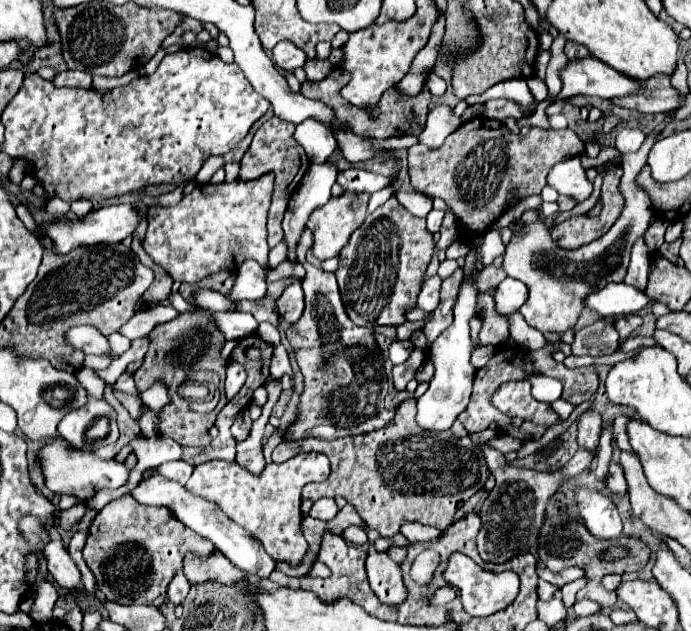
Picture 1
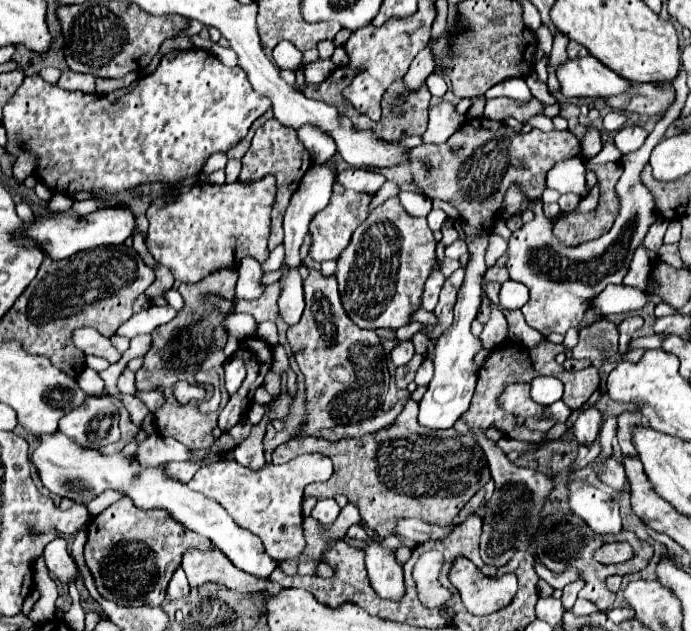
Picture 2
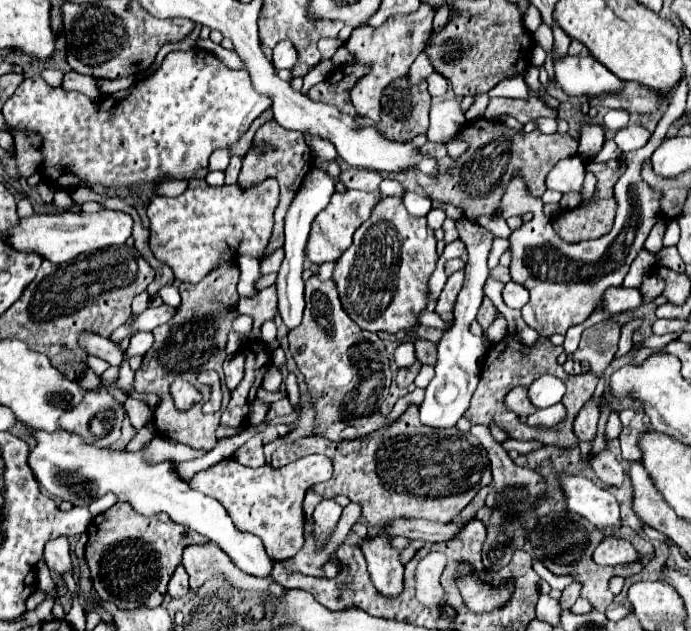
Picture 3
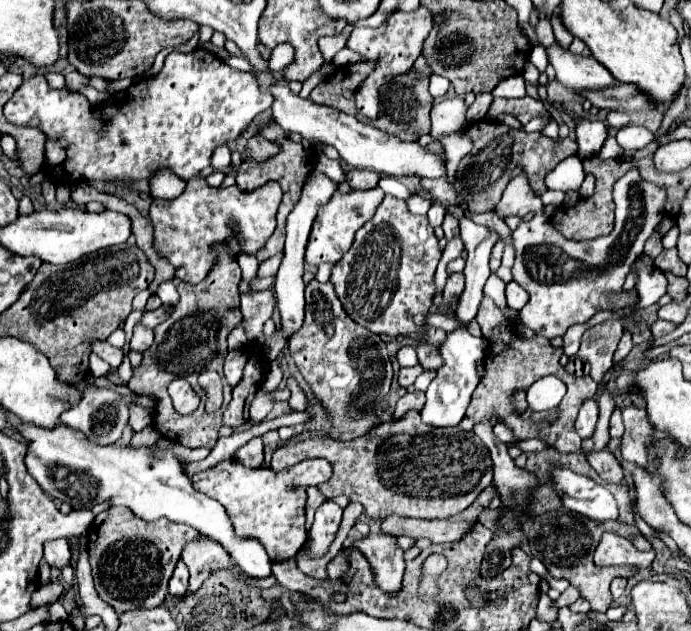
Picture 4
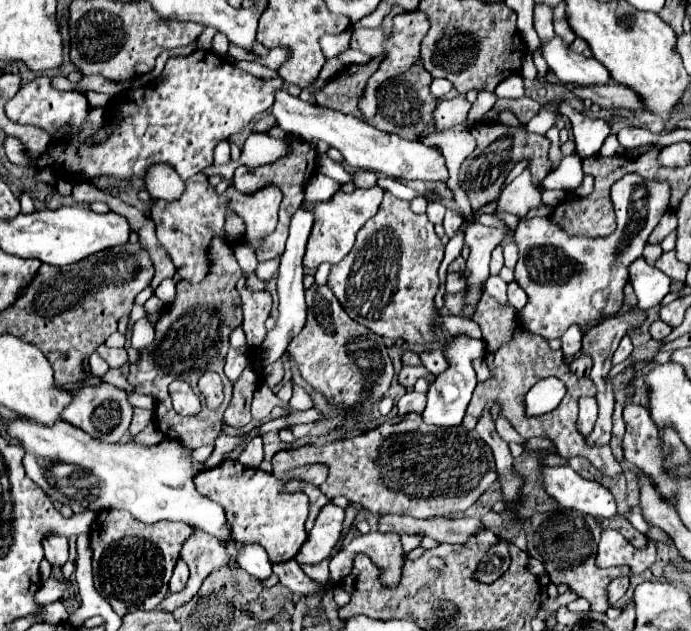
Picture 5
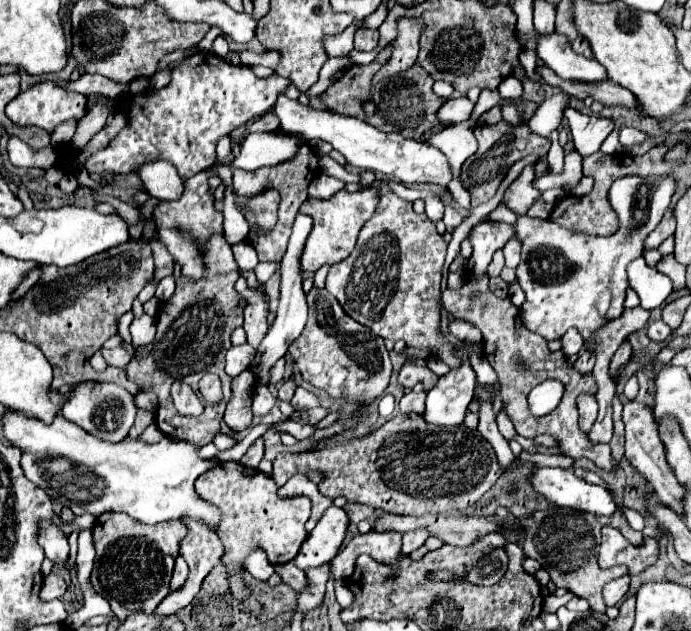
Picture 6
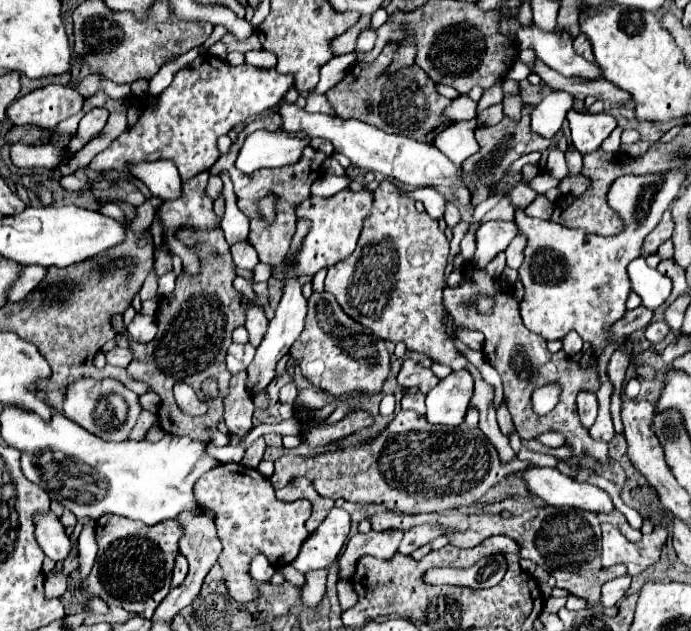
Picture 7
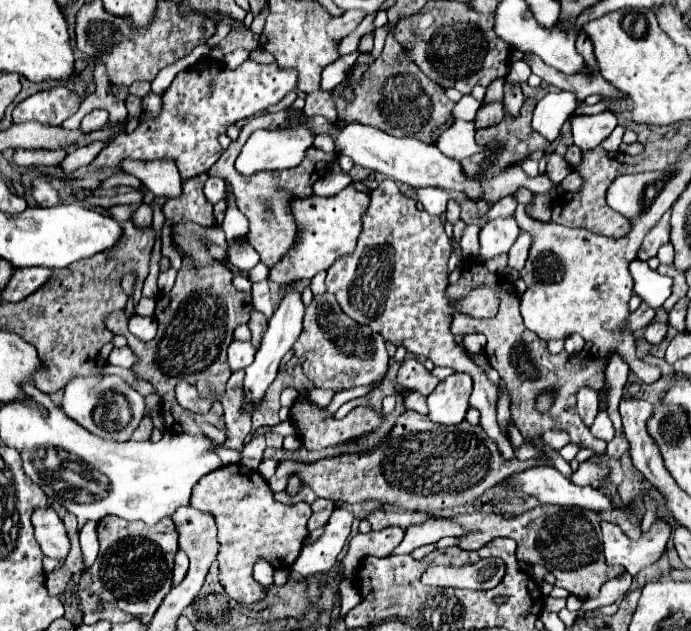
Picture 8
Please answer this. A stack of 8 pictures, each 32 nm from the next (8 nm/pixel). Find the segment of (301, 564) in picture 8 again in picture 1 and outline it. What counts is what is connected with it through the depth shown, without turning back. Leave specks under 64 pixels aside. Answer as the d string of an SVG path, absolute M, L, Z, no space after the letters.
M320 498L310 508L310 516L312 518L320 518L324 522L332 520L336 514L338 514L338 506L336 506L334 498Z

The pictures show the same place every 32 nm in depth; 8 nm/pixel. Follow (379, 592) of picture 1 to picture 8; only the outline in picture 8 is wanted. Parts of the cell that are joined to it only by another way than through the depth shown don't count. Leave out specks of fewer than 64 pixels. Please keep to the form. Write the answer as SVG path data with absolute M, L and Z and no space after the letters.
M386 528L380 532L368 532L368 534L356 534L350 540L350 550L356 554L368 554L376 558L386 558L394 552L394 548L402 542L404 530L402 528Z

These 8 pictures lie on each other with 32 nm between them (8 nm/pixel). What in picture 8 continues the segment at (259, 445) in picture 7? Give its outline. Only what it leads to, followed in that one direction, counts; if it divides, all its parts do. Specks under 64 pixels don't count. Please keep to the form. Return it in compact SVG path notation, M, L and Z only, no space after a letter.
M258 436L258 438L254 438L252 442L248 442L244 446L240 464L244 464L246 468L256 470L258 464L260 464L260 460L262 460L262 454L264 454L264 436Z

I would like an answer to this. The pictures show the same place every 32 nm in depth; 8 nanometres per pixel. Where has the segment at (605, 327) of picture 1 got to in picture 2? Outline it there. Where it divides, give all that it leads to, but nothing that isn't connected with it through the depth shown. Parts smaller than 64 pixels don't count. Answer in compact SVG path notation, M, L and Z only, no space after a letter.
M602 318L578 334L578 344L572 350L574 358L590 358L592 366L600 366L604 358L618 352L618 328L614 322Z

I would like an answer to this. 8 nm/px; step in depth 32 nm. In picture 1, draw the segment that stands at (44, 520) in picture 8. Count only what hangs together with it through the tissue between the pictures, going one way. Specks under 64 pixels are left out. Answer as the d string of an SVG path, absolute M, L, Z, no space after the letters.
M48 542L44 548L44 554L48 560L48 572L52 574L54 582L68 592L78 590L78 586L82 584L82 574L78 570L78 566L72 562L72 558L68 556L64 544Z

